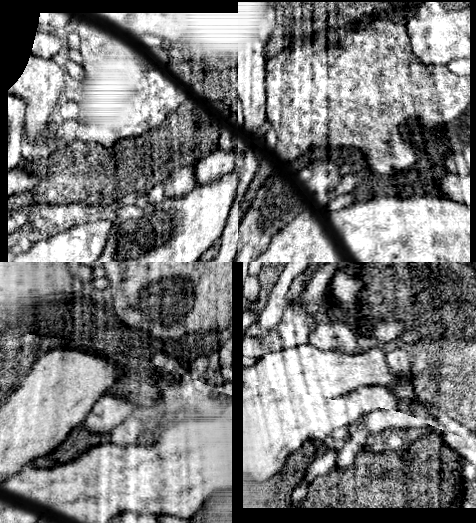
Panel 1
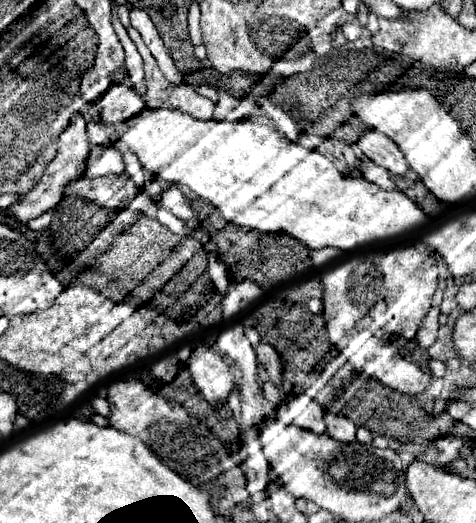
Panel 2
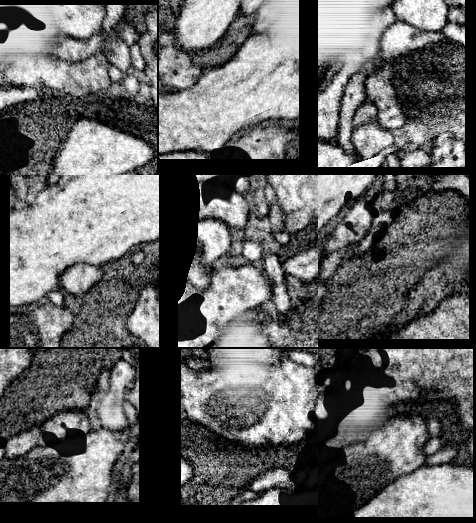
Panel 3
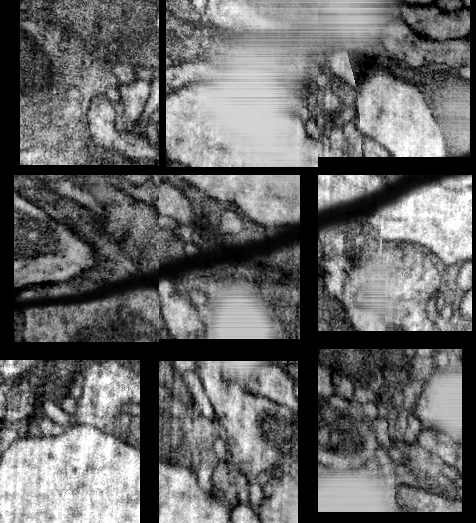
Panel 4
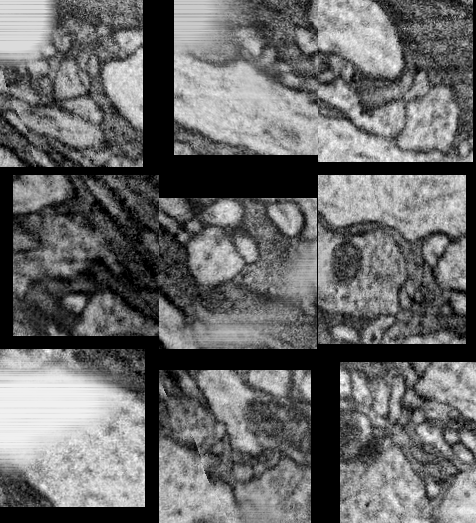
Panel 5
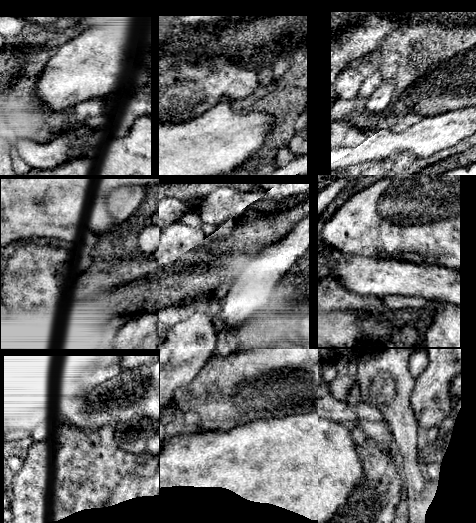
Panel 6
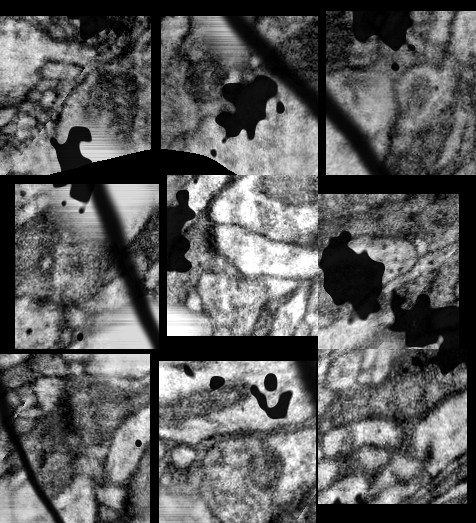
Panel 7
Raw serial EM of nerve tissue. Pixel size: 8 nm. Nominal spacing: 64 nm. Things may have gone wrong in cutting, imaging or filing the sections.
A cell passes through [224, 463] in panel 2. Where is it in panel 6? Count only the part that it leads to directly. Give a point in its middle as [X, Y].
[297, 374]

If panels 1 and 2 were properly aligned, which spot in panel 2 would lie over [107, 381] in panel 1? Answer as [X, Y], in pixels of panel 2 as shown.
[383, 123]

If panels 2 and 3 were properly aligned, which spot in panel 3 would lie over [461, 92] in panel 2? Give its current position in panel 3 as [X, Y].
[43, 119]

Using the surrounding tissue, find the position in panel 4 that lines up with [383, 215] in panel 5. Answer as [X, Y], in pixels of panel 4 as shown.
[414, 236]

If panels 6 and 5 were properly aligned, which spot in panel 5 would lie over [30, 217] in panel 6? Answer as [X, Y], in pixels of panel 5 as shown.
[383, 206]

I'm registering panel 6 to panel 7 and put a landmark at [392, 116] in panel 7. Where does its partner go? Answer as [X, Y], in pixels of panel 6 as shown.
[344, 469]

